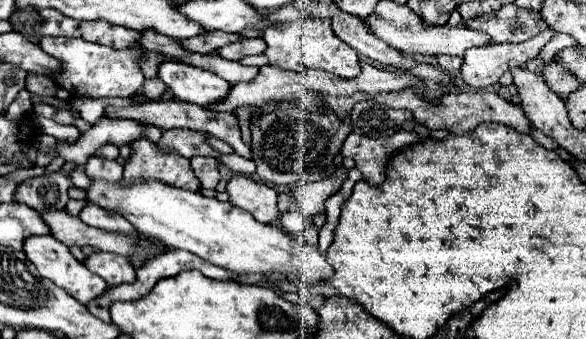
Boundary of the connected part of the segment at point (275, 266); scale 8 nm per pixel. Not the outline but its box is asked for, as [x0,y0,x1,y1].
[86,180,332,288]

